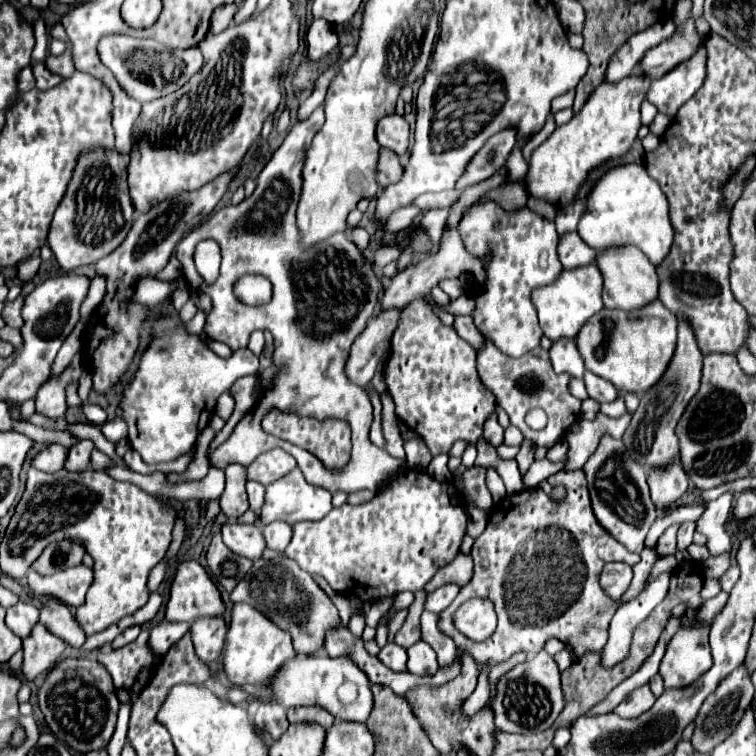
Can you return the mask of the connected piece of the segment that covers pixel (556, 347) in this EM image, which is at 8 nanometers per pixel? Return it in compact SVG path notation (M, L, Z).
M558 340L550 348L550 360L556 372L568 372L572 378L582 378L586 368L574 340Z

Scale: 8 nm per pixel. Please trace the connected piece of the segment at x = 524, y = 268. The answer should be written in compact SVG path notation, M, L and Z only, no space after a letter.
M488 202L484 206L474 206L470 214L462 218L460 234L466 248L480 258L488 252L488 244L492 248L492 262L486 266L486 290L474 292L476 310L472 318L476 328L492 338L492 342L508 356L522 356L538 348L544 332L536 320L536 308L530 294L538 286L552 284L562 272L562 264L556 256L558 234L554 224L528 208L508 214L498 204Z

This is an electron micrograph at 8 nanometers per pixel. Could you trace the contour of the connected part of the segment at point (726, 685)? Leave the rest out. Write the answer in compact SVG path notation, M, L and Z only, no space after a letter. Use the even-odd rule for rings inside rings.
M740 666L718 684L716 692L712 692L704 700L704 704L702 704L702 708L696 716L696 730L694 730L694 736L692 736L692 746L698 752L712 752L712 748L716 744L720 744L722 740L726 740L732 734L736 724L744 716L746 706L752 702L752 696L754 696L754 686L750 682L750 674L746 672L744 666Z

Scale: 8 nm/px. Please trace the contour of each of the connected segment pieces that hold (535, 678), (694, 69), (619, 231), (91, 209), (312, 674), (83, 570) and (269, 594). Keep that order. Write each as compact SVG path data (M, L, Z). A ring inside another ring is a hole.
M538 652L534 658L508 670L496 684L494 700L490 702L494 724L504 732L542 732L554 724L564 708L564 694L560 690L560 672L554 658Z
M704 42L698 50L662 78L654 80L648 88L648 102L652 102L666 116L676 116L678 108L694 96L694 92L704 84L706 76L706 52Z
M626 164L606 172L588 196L588 208L578 224L578 234L582 240L602 252L616 246L636 246L640 248L652 264L662 264L668 256L674 228L668 216L668 200L660 190L658 182L652 180L642 164Z
M92 148L92 152L80 156L48 232L48 246L64 272L96 264L116 250L128 234L128 228L132 228L134 206L128 196L126 166L128 156L110 148Z
M350 656L338 658L310 658L310 660L290 660L276 676L276 684L272 684L274 702L286 706L320 706L328 710L336 720L352 720L366 722L372 712L372 690L370 680L356 666Z
M84 564L66 568L52 576L40 576L38 572L28 572L28 586L38 596L54 596L68 606L80 606L92 584L92 570Z
M274 558L274 560L254 560L248 576L240 580L240 584L232 590L232 602L246 602L268 616L276 626L290 632L294 638L294 648L300 654L320 652L324 646L326 630L340 624L338 610L326 592L314 582L314 578L304 572L290 558Z

